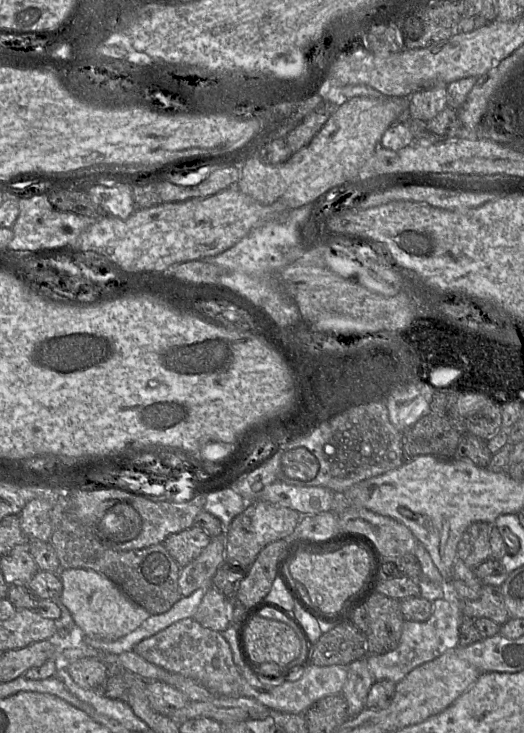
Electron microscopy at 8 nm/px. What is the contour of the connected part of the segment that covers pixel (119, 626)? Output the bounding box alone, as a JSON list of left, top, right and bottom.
[58,568,150,640]

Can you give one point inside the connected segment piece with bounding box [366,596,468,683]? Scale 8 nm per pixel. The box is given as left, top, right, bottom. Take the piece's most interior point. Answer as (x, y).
(421, 641)

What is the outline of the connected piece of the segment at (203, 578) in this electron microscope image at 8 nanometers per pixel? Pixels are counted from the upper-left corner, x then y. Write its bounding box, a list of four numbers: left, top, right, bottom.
[178,531,226,597]

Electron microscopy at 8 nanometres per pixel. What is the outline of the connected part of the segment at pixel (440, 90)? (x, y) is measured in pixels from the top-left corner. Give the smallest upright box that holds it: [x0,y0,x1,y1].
[408,86,447,120]

